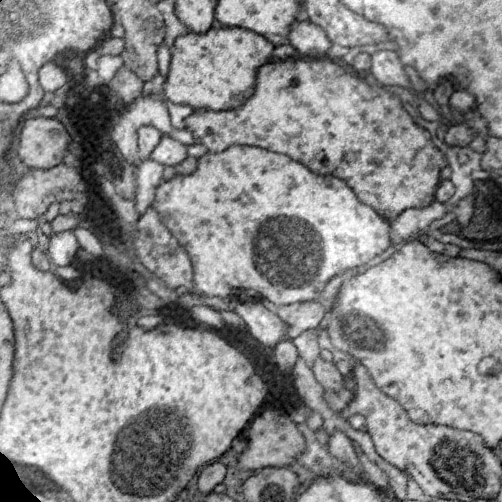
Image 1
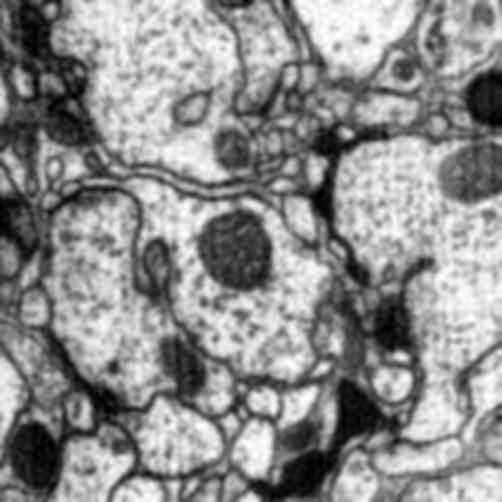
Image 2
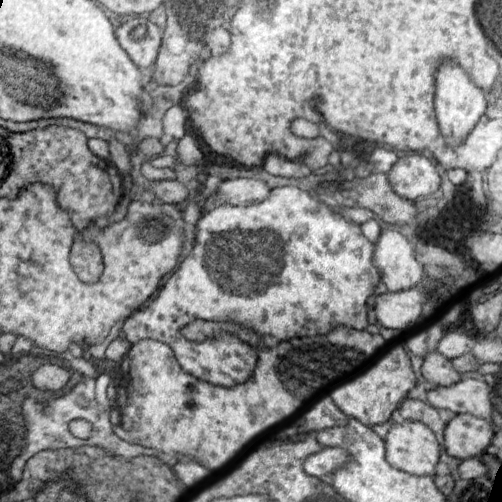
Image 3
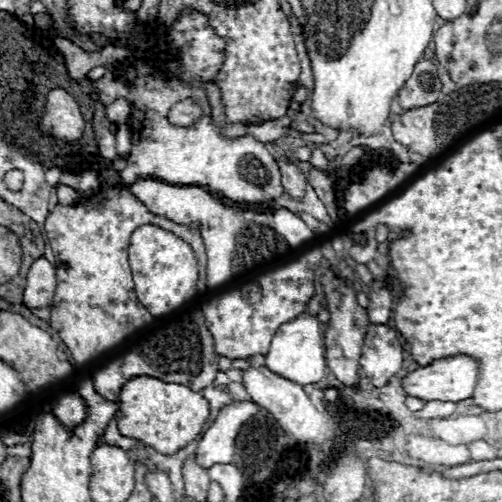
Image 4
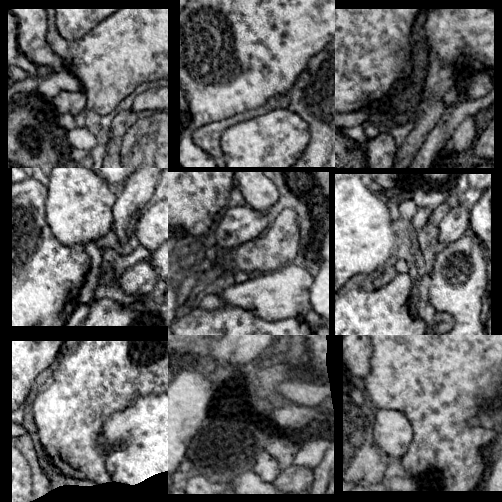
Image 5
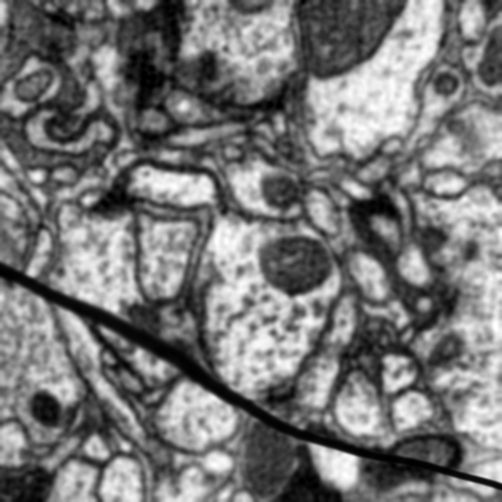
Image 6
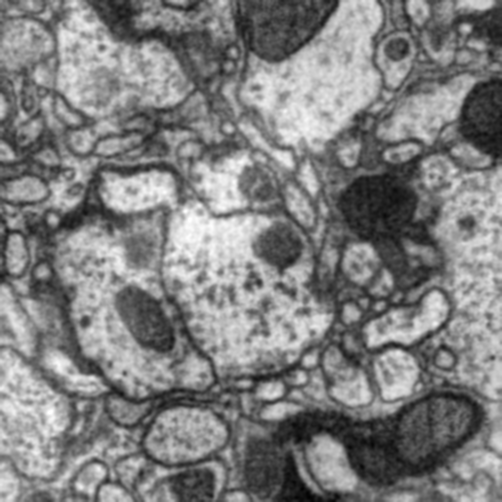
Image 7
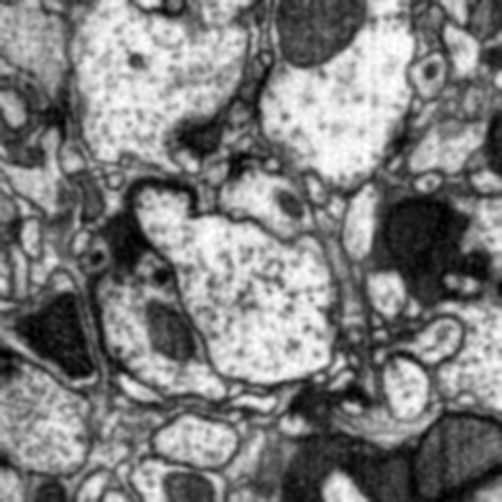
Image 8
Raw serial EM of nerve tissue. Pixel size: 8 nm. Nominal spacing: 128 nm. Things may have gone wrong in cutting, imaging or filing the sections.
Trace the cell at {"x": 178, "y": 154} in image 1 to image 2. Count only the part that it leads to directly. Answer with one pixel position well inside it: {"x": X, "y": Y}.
{"x": 263, "y": 400}

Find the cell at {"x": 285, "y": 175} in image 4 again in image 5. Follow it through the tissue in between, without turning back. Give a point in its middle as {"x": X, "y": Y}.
{"x": 453, "y": 226}

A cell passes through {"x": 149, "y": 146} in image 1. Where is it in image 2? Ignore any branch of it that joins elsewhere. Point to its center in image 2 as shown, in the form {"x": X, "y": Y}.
{"x": 253, "y": 452}

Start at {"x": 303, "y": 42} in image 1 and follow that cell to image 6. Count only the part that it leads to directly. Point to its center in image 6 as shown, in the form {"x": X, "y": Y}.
{"x": 94, "y": 448}

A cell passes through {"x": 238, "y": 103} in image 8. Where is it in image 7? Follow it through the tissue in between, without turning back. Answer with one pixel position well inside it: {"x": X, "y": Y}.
{"x": 196, "y": 113}

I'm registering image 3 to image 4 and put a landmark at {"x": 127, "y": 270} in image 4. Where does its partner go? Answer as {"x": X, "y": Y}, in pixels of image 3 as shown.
{"x": 206, "y": 387}

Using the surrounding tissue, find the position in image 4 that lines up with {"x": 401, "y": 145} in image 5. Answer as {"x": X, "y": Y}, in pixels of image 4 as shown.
{"x": 99, "y": 28}

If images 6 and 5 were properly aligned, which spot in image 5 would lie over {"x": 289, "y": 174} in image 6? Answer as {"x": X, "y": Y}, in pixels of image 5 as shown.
{"x": 445, "y": 253}

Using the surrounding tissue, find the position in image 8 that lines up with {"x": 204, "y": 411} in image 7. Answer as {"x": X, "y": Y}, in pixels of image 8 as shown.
{"x": 212, "y": 418}

